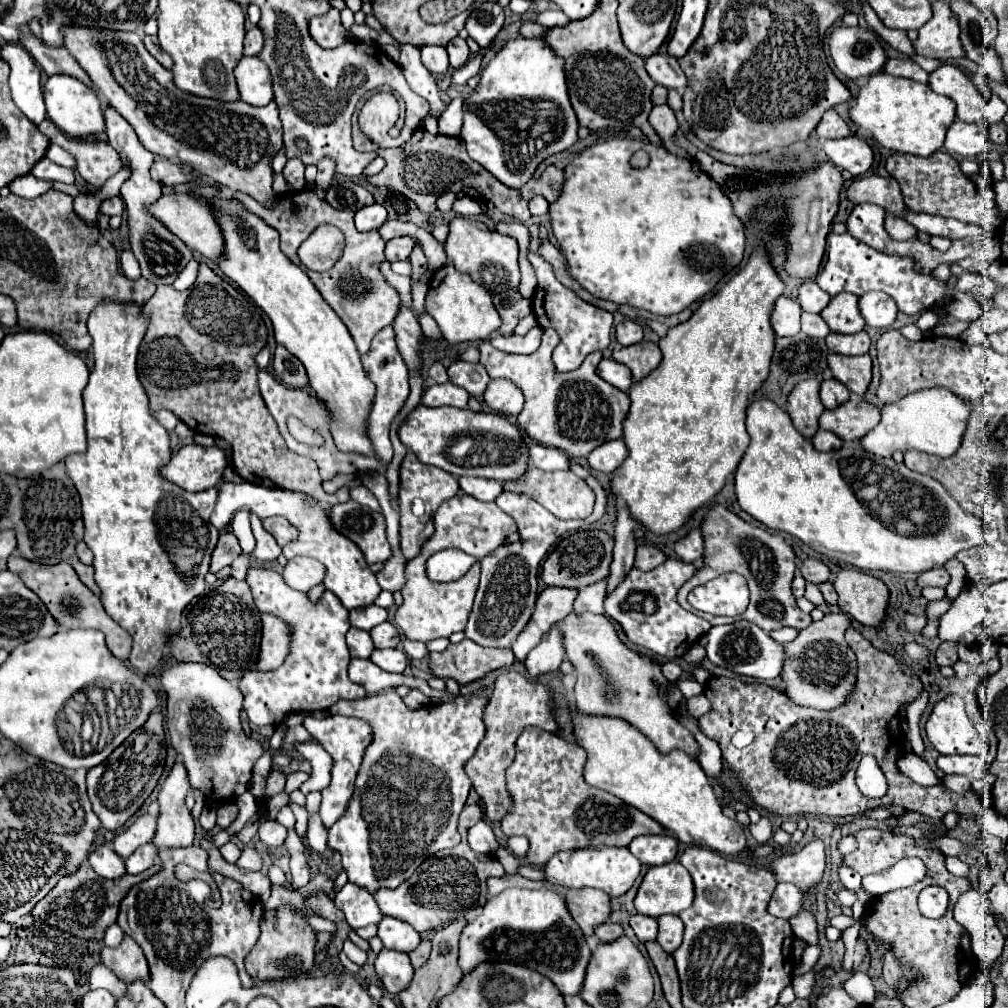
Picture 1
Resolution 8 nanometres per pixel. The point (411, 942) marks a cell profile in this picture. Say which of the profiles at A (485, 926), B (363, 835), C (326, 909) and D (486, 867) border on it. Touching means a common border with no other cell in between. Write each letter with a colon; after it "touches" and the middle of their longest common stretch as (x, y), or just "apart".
A: apart
B: apart
C: apart
D: touches (403, 921)

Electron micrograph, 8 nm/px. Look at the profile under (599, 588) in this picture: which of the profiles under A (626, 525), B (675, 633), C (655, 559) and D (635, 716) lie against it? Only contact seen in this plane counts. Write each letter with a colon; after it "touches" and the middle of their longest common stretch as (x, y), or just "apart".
A: touches (606, 587)
B: touches (603, 604)
C: apart
D: touches (588, 611)

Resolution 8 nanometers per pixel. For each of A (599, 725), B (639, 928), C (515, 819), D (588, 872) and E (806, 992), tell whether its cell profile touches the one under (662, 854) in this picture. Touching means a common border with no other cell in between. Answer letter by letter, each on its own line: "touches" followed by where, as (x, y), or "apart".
A: touches (672, 836)
B: apart
C: touches (644, 835)
D: touches (634, 855)
E: apart

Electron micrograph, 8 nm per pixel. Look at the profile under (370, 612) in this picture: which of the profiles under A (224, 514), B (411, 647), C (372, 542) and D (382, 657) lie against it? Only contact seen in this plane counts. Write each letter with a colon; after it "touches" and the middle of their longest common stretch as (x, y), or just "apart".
A: touches (361, 607)
B: apart
C: apart
D: apart

